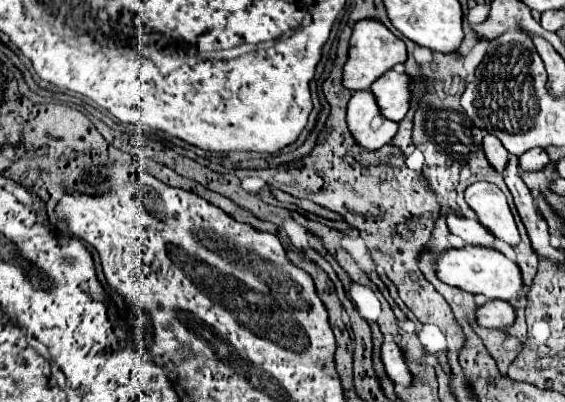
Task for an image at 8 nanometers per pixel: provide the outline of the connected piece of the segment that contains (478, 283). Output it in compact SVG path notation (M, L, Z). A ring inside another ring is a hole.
M466 246L460 250L456 250L456 248L448 250L440 258L436 272L438 272L440 280L444 280L450 286L464 288L472 294L484 294L486 298L492 298L492 300L494 298L506 300L506 302L520 300L520 294L526 288L518 264L508 260L502 252L492 250L492 248L484 248L484 246Z

